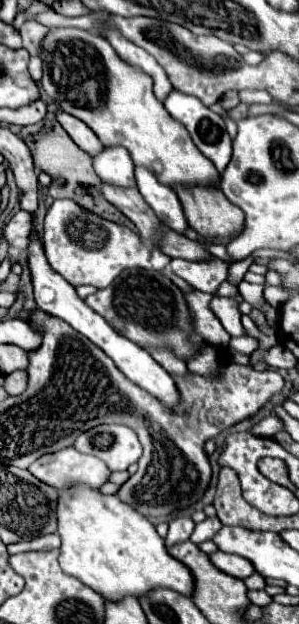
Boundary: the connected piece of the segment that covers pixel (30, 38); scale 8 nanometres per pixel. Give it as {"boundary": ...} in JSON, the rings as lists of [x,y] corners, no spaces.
{"boundary":[[[28,20],[28,22],[24,22],[24,26],[20,28],[20,34],[22,34],[22,40],[24,40],[24,48],[26,50],[30,50],[30,54],[38,54],[40,52],[40,40],[42,38],[46,38],[46,34],[50,32],[50,28],[46,28],[46,26],[42,26],[40,22],[36,22],[36,20]]]}

